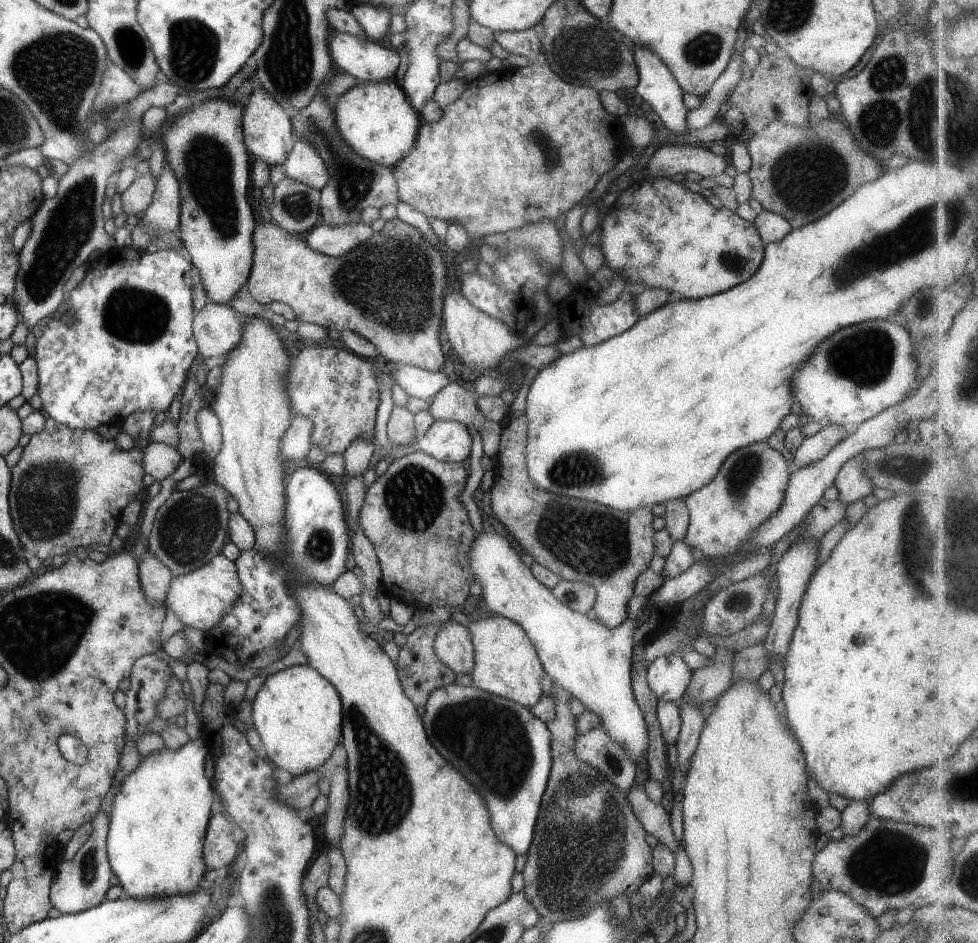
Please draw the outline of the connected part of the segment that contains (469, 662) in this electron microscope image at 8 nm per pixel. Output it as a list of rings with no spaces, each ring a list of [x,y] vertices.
[[[449,620],[441,626],[434,641],[438,658],[457,675],[471,674],[475,665],[475,650],[466,626]]]

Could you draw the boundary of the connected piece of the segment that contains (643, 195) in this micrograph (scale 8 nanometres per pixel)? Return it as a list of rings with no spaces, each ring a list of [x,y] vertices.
[[[658,177],[636,180],[620,192],[602,218],[602,240],[599,248],[605,264],[618,270],[627,282],[642,280],[648,287],[670,291],[679,298],[699,299],[724,292],[748,280],[762,264],[765,242],[753,222],[740,217],[736,211],[716,209],[698,193],[686,189],[680,178]]]

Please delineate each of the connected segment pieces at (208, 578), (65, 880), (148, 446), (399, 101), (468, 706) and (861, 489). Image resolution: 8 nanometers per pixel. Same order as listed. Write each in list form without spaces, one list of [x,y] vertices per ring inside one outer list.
[[[222,552],[210,562],[188,574],[171,580],[165,605],[174,610],[175,616],[183,626],[199,628],[207,633],[217,626],[223,615],[234,606],[243,591],[234,561],[230,561]]]
[[[100,810],[92,820],[94,830],[86,843],[78,850],[72,860],[62,860],[58,872],[54,875],[51,884],[52,906],[55,906],[62,914],[79,913],[89,908],[98,906],[106,900],[106,893],[111,887],[112,869],[107,857],[107,834],[111,817]]]
[[[147,442],[143,448],[142,466],[145,474],[150,474],[158,482],[171,475],[184,458],[177,447],[161,442]]]
[[[396,82],[355,84],[338,97],[333,108],[339,134],[363,159],[392,168],[413,151],[422,120]]]
[[[452,683],[437,689],[434,689],[428,697],[427,703],[424,706],[424,716],[422,716],[422,722],[430,742],[434,745],[434,748],[454,766],[462,772],[462,776],[466,776],[466,780],[470,780],[470,784],[474,784],[474,788],[478,789],[478,792],[482,795],[482,798],[487,804],[487,810],[490,813],[491,825],[498,840],[501,840],[505,845],[508,845],[517,856],[520,854],[526,854],[530,848],[531,840],[534,836],[535,824],[540,812],[542,797],[547,787],[547,780],[551,771],[551,732],[548,725],[539,718],[536,718],[531,713],[529,708],[511,701],[510,699],[486,692],[475,686],[460,686],[456,683]]]
[[[866,450],[856,457],[849,458],[836,475],[834,486],[838,489],[839,499],[845,505],[873,494],[874,486],[863,472],[865,452]]]

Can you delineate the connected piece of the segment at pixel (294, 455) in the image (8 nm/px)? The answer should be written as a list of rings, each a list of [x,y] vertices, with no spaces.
[[[298,415],[292,420],[280,445],[284,462],[286,460],[300,460],[308,455],[312,445],[313,428],[314,421],[311,418]]]

